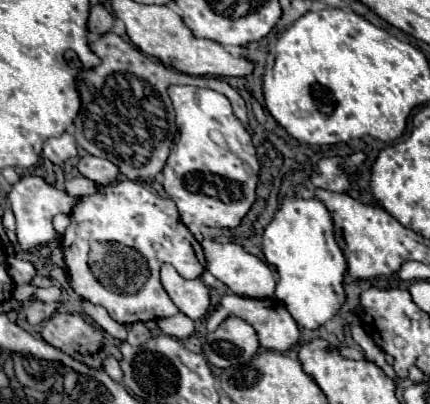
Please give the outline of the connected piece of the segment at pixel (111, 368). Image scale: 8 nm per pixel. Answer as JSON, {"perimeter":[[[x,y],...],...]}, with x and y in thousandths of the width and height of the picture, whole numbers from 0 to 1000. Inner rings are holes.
{"perimeter":[[[253,879],[253,884],[244,884],[244,899],[240,899],[240,913],[267,938],[267,943],[281,943],[281,933],[286,933],[286,923],[281,923],[281,913],[277,913],[277,899],[272,899],[272,889],[263,884],[263,879]]]}

